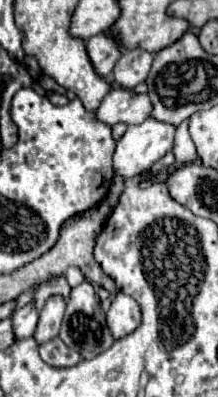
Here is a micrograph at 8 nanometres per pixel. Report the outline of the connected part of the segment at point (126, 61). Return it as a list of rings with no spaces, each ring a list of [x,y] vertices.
[[[143,49],[125,51],[113,69],[115,83],[121,85],[123,89],[133,89],[135,85],[143,83],[151,71],[151,61],[153,55]]]

